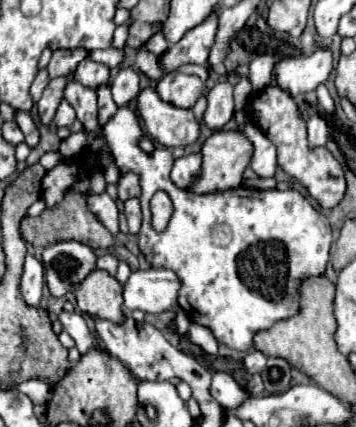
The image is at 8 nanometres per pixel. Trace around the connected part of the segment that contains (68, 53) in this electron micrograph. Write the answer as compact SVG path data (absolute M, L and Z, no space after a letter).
M59 48L59 50L55 50L53 58L51 58L49 66L47 66L49 78L67 76L87 56L89 56L89 50L85 50L85 48Z

